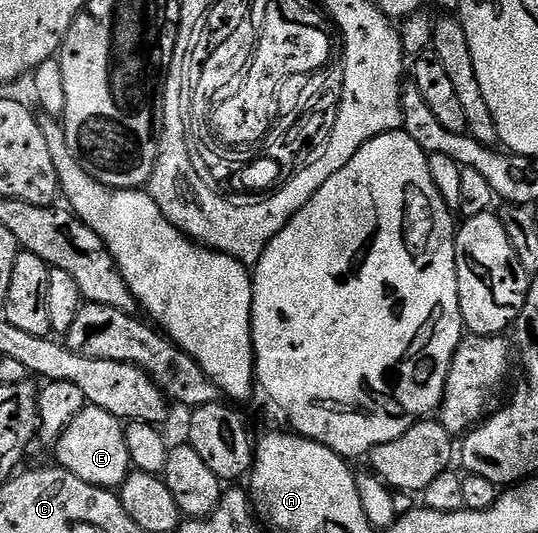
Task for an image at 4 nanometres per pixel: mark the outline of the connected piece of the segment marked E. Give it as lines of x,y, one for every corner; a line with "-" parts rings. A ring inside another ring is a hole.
93,406
83,408
80,414
72,418
72,422
68,422
66,429
59,434
52,451
58,459
55,460
57,467
76,474
76,478
84,478
84,482
97,488
121,489
132,471
123,421
108,414
108,410

